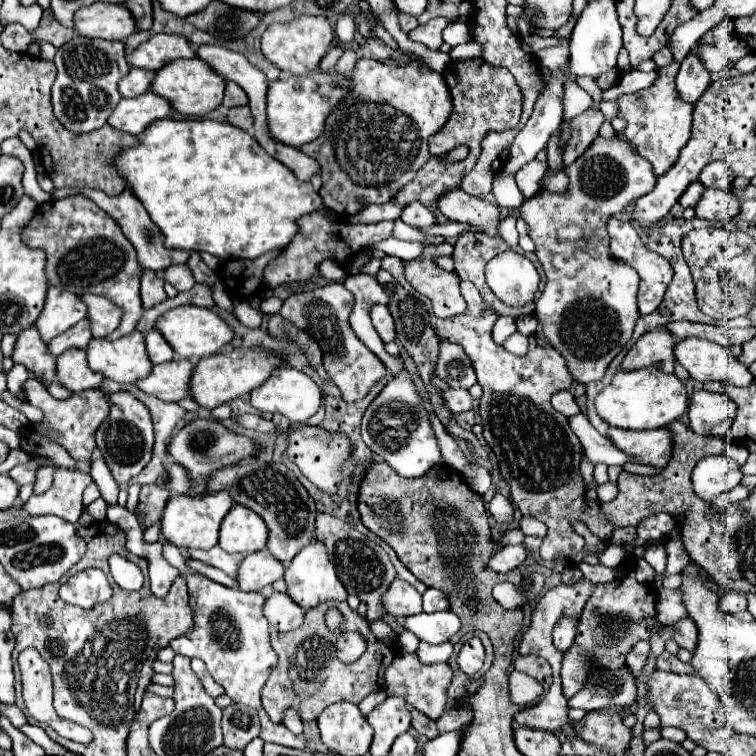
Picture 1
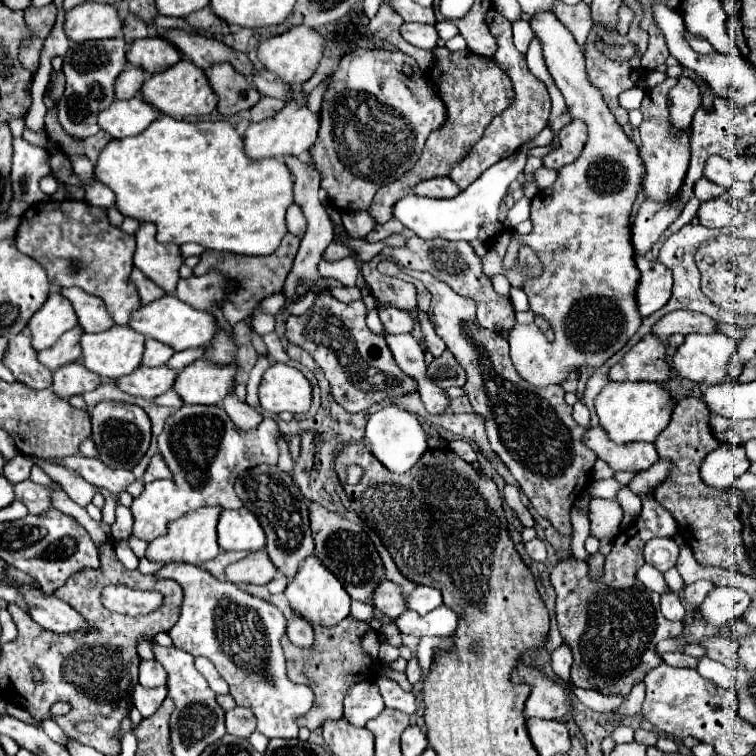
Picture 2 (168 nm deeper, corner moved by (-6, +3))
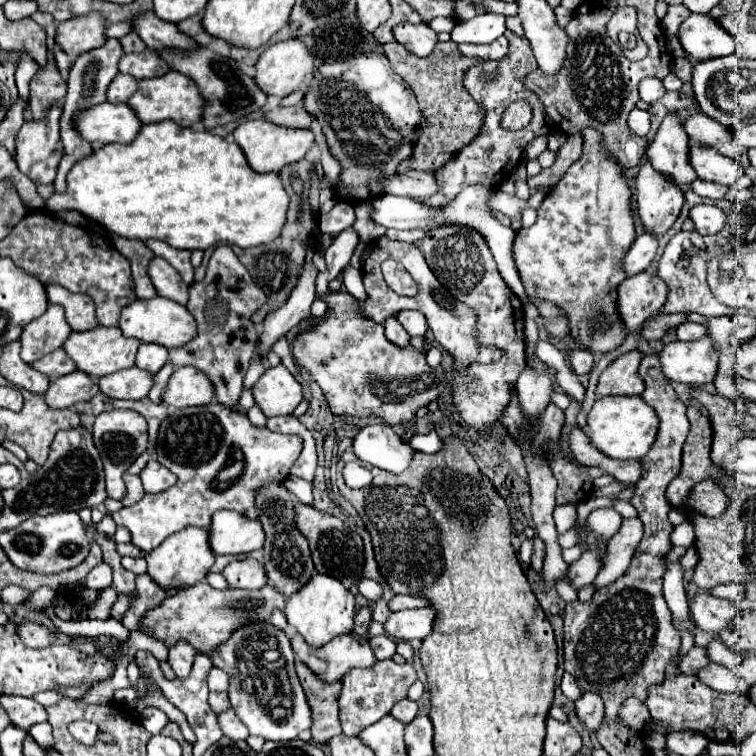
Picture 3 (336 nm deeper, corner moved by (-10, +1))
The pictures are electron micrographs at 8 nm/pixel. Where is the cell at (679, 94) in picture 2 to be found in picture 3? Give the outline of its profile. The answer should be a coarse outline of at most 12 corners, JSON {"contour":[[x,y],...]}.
{"contour":[[677,114],[663,120],[645,156],[683,188],[697,178]]}

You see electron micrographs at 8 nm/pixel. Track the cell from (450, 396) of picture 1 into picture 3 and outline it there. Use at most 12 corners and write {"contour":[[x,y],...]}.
{"contour":[[397,316],[383,322],[387,338],[397,346],[409,344],[409,334]]}

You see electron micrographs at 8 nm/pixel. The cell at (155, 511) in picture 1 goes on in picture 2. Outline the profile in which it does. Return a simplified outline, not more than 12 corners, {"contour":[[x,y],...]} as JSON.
{"contour":[[185,404],[159,452],[173,481],[133,498],[151,542],[203,506],[241,508],[233,482],[277,464],[277,422],[235,428],[219,406]]}

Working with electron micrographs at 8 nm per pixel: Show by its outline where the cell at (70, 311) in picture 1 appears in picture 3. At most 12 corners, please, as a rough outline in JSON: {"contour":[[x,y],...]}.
{"contour":[[49,308],[21,332],[27,364],[57,350],[71,334],[63,308]]}

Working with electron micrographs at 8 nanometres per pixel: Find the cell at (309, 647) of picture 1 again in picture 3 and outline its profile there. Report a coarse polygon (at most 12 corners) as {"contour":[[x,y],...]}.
{"contour":[[295,662],[313,718],[313,740],[341,734],[337,698],[341,682],[321,682]]}

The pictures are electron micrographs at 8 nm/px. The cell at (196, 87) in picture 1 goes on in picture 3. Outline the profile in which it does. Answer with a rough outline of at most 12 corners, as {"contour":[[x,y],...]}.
{"contour":[[191,78],[139,80],[127,104],[143,124],[201,122]]}

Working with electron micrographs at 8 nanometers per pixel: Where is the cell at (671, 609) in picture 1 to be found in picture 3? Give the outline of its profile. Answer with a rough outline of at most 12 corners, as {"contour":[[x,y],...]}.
{"contour":[[721,584],[713,596],[727,598],[737,606],[743,602],[741,584]]}

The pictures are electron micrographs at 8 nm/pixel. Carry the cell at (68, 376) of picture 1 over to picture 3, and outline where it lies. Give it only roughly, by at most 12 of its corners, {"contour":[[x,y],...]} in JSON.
{"contour":[[75,370],[55,378],[45,402],[71,408],[99,392],[91,376]]}

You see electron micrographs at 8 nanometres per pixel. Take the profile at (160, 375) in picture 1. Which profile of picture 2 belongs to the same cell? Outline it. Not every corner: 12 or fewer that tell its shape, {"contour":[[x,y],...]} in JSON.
{"contour":[[139,366],[119,378],[123,392],[153,400],[173,388],[175,368]]}

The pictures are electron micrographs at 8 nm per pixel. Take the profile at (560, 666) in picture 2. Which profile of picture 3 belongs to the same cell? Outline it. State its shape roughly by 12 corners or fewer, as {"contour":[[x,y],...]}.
{"contour":[[563,674],[561,692],[569,700],[579,700],[583,692],[579,690],[571,674]]}

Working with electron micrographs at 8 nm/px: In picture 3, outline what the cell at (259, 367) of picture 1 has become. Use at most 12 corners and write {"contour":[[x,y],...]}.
{"contour":[[183,366],[171,374],[163,404],[205,406],[213,384],[203,372]]}

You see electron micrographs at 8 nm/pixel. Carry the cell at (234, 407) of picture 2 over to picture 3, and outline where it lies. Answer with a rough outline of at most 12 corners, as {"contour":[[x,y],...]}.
{"contour":[[229,246],[189,288],[191,342],[173,368],[211,378],[237,406],[255,354],[251,316],[267,296]]}

